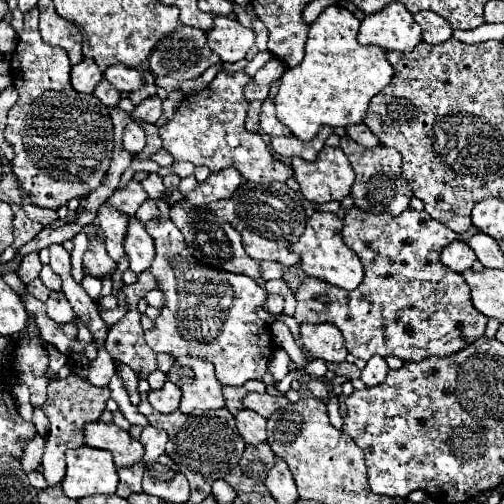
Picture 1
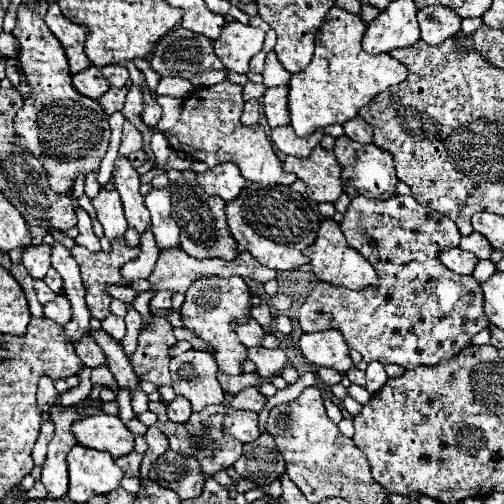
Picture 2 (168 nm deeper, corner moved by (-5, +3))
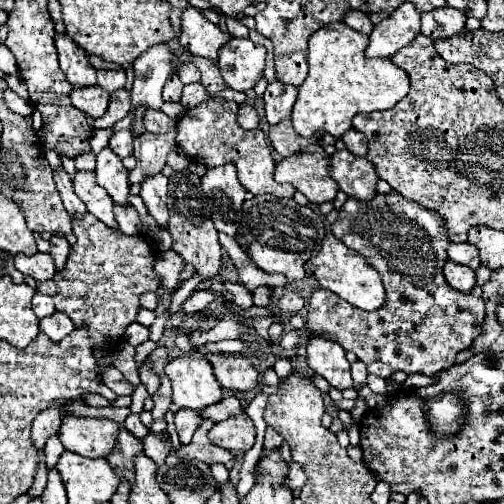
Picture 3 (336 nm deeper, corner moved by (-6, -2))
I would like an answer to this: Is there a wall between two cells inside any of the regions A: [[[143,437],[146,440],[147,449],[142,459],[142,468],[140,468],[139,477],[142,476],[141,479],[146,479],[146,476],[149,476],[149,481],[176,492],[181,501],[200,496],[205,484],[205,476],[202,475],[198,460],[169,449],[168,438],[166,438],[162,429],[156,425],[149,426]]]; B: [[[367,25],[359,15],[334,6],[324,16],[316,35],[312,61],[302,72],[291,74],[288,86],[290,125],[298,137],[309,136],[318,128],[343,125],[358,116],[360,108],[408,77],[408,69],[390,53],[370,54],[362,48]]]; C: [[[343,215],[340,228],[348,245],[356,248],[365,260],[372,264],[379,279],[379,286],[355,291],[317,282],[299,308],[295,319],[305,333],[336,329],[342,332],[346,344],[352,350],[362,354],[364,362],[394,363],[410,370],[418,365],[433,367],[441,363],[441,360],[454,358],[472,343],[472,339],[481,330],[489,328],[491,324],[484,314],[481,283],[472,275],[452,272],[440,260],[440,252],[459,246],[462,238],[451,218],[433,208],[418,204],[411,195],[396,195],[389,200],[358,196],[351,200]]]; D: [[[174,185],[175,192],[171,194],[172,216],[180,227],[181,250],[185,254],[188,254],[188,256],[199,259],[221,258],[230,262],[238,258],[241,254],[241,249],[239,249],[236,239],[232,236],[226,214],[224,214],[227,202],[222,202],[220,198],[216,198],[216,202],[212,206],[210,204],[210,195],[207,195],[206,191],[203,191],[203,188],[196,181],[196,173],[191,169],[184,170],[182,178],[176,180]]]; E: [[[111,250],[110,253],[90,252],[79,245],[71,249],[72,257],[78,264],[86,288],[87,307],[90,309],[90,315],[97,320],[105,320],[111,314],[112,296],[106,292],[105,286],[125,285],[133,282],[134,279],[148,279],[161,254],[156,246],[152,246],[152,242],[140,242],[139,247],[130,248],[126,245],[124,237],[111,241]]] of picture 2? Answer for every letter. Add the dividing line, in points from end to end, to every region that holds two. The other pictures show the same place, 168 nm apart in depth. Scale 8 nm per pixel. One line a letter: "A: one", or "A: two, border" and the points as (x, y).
A: two, border (168, 449), (149, 466), (149, 475)
B: one
C: one
D: one
E: two, border (139, 246), (137, 255), (120, 269), (121, 277), (126, 283)

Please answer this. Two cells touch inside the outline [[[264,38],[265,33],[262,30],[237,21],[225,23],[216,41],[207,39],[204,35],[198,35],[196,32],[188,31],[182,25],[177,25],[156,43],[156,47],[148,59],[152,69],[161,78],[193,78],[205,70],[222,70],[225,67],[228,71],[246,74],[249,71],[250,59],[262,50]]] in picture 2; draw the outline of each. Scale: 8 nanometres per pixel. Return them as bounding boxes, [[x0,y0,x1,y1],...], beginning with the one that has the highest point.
[[213,21,265,74],[148,25,224,78]]

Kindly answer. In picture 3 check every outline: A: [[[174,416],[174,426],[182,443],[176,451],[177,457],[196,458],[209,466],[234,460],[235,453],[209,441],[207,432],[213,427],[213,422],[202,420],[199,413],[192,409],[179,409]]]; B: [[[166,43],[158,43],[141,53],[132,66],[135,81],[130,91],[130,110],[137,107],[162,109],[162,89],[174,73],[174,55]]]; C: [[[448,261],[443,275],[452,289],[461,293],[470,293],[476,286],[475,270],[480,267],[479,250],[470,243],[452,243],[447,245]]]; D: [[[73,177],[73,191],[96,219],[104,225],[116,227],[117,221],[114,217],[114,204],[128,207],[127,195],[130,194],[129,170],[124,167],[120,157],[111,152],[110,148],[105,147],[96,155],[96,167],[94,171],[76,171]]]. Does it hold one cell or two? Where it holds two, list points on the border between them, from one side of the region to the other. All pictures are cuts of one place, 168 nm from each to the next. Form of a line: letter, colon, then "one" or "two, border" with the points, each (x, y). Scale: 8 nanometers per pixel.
A: two, border (202, 420), (192, 434), (190, 441), (182, 444)
B: one
C: two, border (448, 260), (458, 264), (465, 264), (474, 271)
D: two, border (94, 171), (95, 181), (114, 203)

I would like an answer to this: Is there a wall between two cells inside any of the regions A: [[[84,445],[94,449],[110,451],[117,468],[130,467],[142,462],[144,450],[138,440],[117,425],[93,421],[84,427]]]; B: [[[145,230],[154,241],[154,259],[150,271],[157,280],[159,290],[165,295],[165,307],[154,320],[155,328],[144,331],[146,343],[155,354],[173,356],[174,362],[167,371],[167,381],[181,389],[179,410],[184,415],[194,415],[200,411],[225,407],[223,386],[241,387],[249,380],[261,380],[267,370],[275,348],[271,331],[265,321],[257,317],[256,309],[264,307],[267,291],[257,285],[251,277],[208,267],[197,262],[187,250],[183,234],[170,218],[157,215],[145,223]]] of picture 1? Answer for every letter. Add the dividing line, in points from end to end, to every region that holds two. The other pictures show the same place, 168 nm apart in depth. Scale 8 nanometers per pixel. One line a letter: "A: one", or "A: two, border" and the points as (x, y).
A: one
B: two, border (174, 358), (182, 355), (205, 358), (212, 364), (216, 378), (224, 385)

